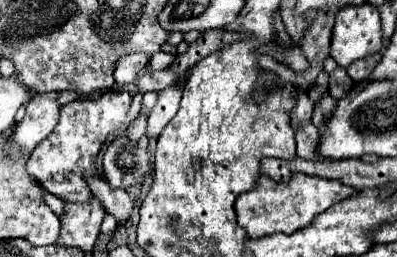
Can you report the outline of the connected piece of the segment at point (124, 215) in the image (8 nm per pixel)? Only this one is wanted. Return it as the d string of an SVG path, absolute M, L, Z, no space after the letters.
M86 178L86 182L90 182L92 194L104 204L104 208L112 216L116 216L116 220L120 224L130 220L132 210L134 210L134 202L130 200L126 190L110 188L110 184L104 178Z

